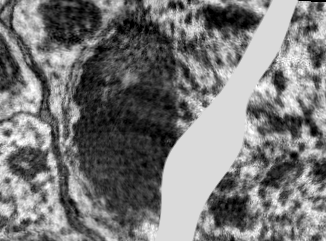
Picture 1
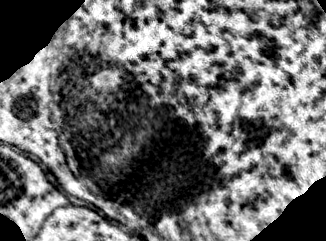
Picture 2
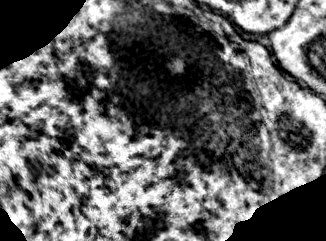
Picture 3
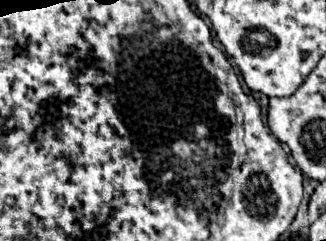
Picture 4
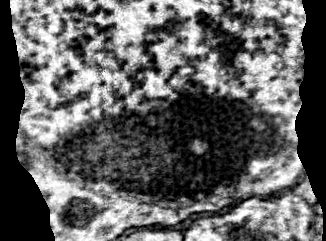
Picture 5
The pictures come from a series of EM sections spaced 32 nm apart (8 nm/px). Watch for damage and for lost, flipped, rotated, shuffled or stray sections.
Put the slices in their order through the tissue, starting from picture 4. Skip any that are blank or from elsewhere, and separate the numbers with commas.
4, 1, 3, 5, 2

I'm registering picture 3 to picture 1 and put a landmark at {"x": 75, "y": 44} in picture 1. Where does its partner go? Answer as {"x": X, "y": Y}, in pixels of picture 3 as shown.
{"x": 274, "y": 115}

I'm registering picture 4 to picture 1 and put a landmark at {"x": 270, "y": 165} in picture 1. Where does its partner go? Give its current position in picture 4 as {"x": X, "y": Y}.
{"x": 64, "y": 121}

